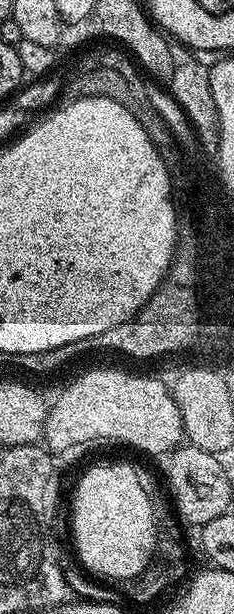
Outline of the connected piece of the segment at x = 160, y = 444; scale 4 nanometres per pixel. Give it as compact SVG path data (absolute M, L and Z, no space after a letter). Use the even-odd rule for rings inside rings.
M101 369L96 374L90 374L89 377L83 378L79 383L70 383L70 391L63 395L63 403L59 403L55 409L54 414L51 415L51 421L48 426L47 435L49 436L48 448L52 452L67 451L70 447L79 447L82 443L95 443L98 439L108 439L111 443L128 443L131 447L136 447L139 451L144 451L147 455L156 455L162 457L169 451L174 451L176 447L184 442L185 436L183 434L183 422L181 421L181 413L177 409L177 401L171 396L171 388L165 391L163 389L168 385L162 378L150 379L146 373L131 375L128 371L120 371L119 369L106 370Z

